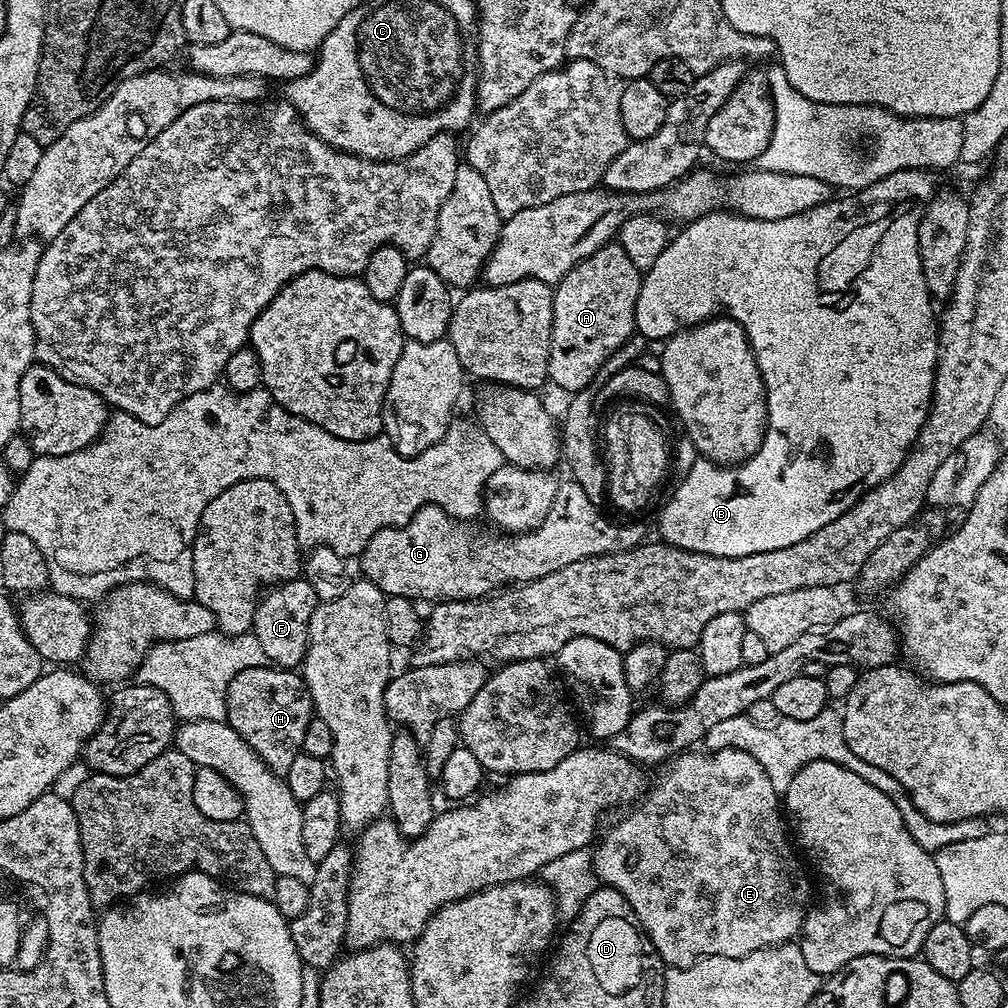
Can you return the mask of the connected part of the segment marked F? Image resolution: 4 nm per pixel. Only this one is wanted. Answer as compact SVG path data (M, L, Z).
M305 578L275 585L261 595L254 614L251 633L258 638L271 665L289 670L299 667L308 649L308 624L318 603L317 596Z

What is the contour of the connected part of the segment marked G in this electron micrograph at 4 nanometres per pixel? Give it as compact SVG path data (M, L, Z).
M564 478L564 481L561 479L557 483L556 496L552 499L552 510L548 517L523 534L483 532L478 525L467 524L470 523L467 519L451 516L436 504L423 504L405 524L378 530L360 553L358 563L364 571L361 572L363 579L374 582L374 586L384 591L385 597L407 596L413 602L420 602L420 599L439 602L484 598L493 590L507 585L504 584L507 580L537 580L579 560L588 560L591 556L611 556L614 552L628 552L645 543L642 525L624 524L619 528L618 525L611 524L596 508L599 508L597 501L586 498L582 486L578 486L578 482L571 478Z

